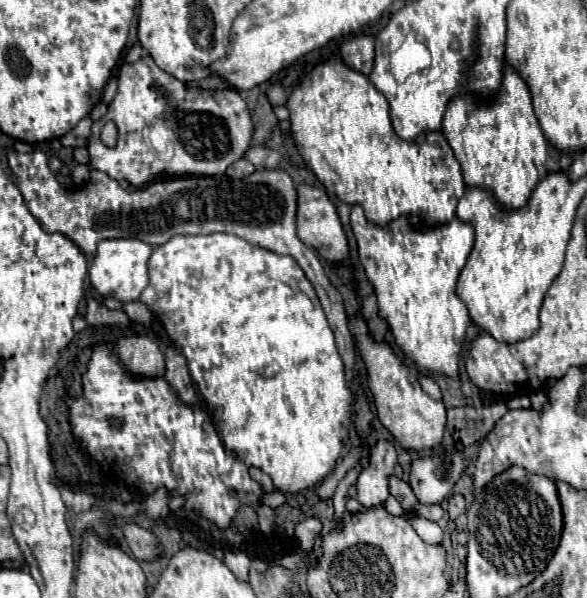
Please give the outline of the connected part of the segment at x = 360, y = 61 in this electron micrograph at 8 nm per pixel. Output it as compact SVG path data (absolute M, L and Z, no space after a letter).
M355 35L347 41L343 41L339 49L341 59L345 65L351 69L369 75L373 69L373 59L375 59L375 37L373 35Z

